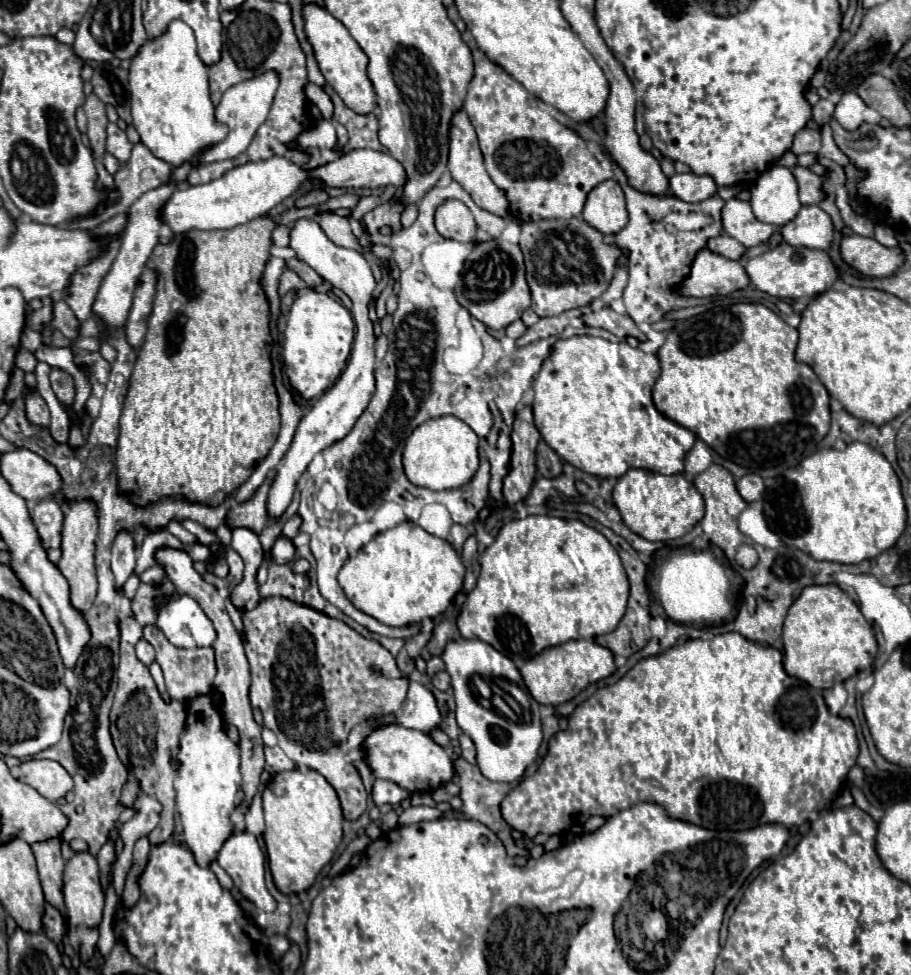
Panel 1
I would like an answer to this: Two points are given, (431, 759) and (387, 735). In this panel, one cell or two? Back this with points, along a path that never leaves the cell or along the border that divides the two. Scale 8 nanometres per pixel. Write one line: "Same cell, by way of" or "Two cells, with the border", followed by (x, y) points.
Same cell, by way of (408, 751)

